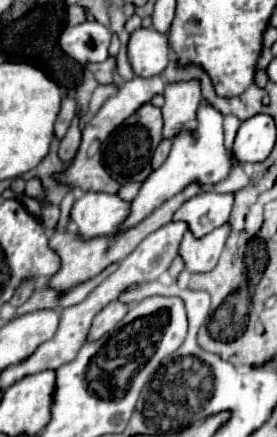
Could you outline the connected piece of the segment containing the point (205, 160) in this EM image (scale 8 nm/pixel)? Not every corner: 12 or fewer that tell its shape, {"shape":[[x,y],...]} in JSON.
{"shape":[[200,101],[196,133],[180,131],[120,229],[138,225],[194,181],[230,173],[224,115]]}

